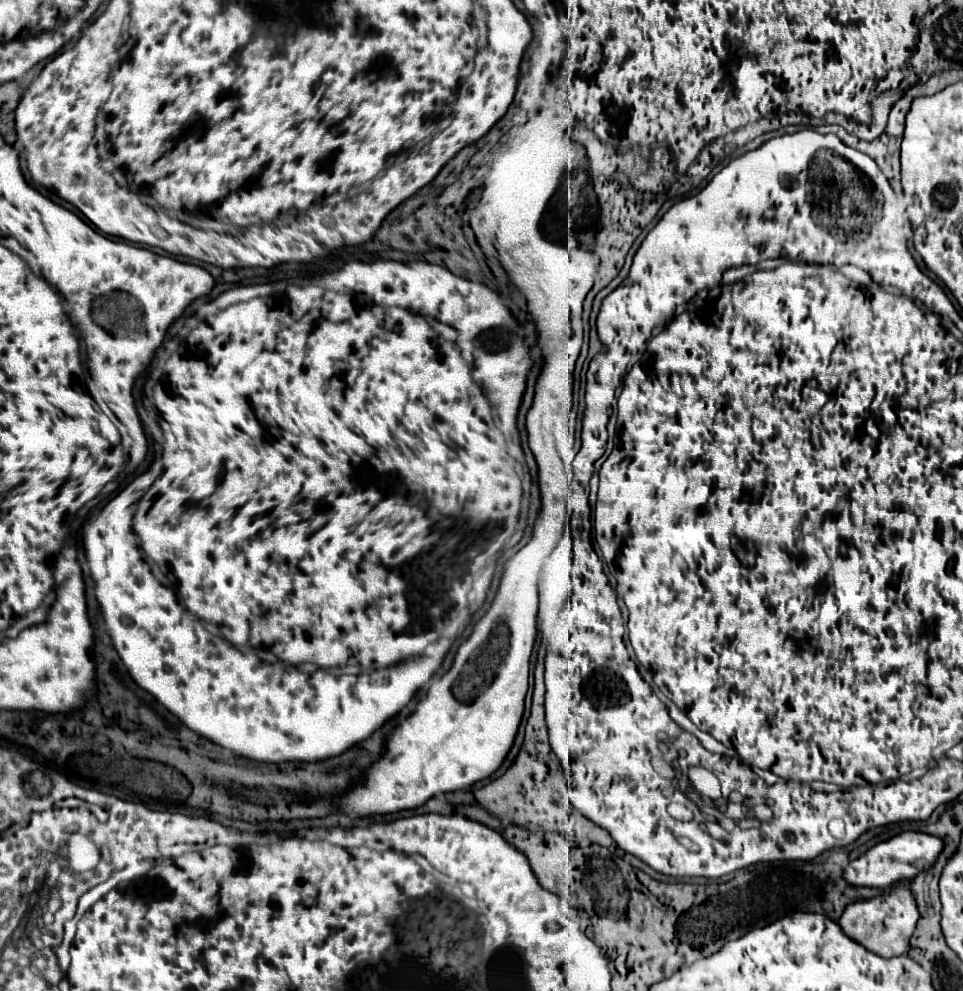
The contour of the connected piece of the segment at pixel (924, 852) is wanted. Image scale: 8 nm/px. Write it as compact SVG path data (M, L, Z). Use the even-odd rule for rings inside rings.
M904 831L888 841L874 845L872 849L862 853L856 861L848 863L842 871L842 877L846 877L846 881L850 881L852 885L884 889L898 879L914 879L918 873L926 871L936 861L942 847L944 847L942 839L938 839L934 835L926 835L926 833L918 833L918 831Z

